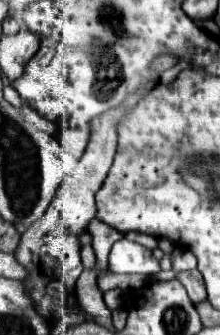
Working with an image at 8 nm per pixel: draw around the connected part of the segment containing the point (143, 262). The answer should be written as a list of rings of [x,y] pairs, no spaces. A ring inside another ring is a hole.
[[[120,239],[110,249],[108,269],[112,273],[142,273],[150,277],[160,271],[160,265],[146,247],[128,239]]]

